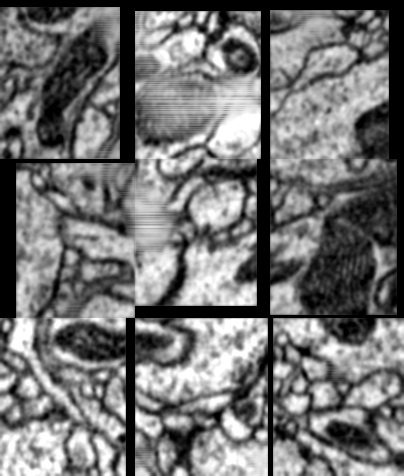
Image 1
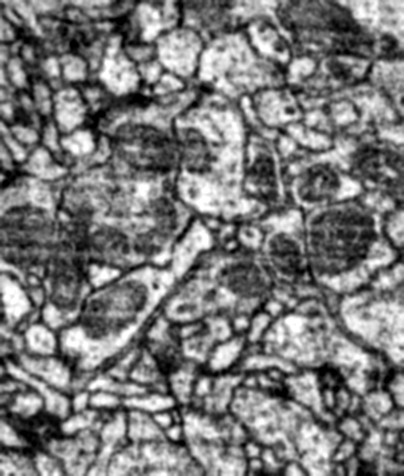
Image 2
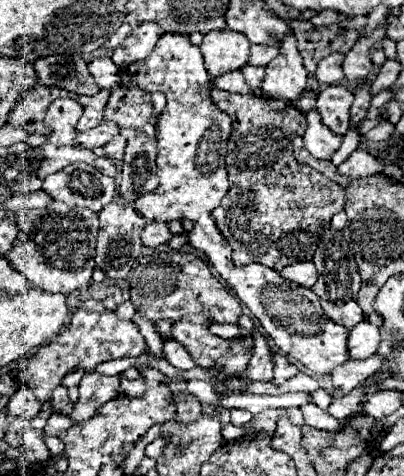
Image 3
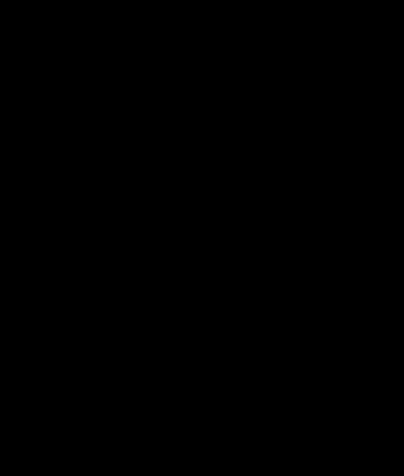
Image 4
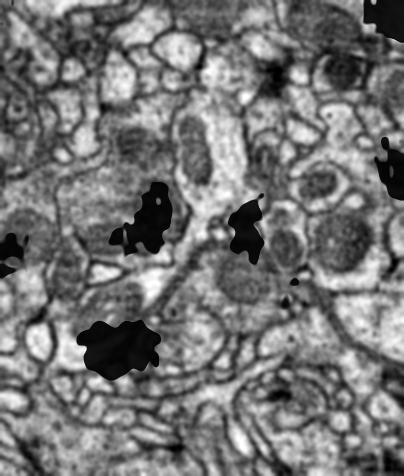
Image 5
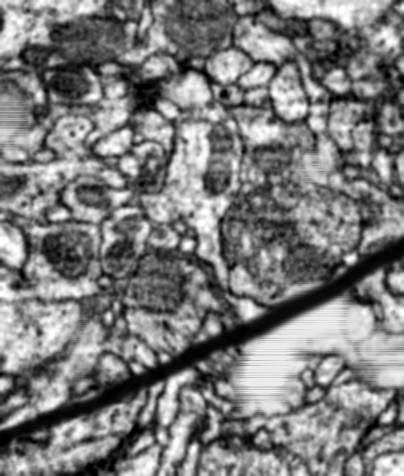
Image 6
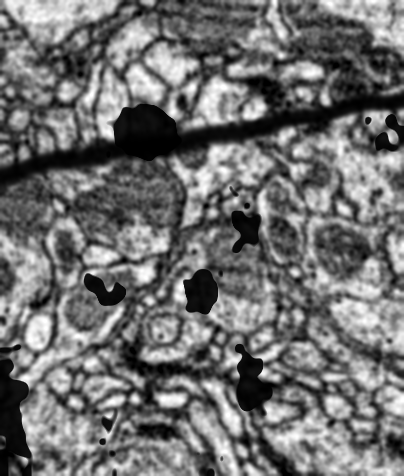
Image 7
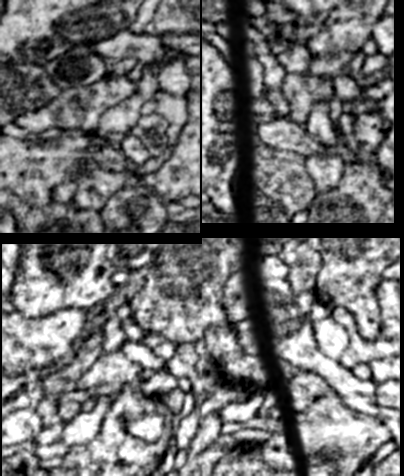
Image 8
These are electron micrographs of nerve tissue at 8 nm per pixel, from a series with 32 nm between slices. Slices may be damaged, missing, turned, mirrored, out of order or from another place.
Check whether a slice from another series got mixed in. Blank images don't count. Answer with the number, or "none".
1

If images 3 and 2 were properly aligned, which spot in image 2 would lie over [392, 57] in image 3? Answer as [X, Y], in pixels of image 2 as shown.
[11, 57]

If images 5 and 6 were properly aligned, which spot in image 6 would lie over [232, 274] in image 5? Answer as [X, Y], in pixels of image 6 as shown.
[167, 285]

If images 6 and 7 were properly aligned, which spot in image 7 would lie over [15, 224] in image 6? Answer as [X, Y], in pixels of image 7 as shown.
[393, 224]

